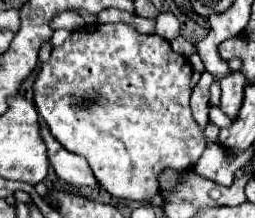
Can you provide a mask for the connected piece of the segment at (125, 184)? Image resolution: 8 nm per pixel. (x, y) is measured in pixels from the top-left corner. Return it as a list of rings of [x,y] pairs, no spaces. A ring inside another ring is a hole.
[[[94,23],[94,25],[84,25],[84,27],[76,29],[76,31],[72,31],[68,35],[68,39],[60,47],[54,47],[52,49],[50,59],[40,65],[38,77],[34,81],[34,103],[36,103],[38,113],[42,115],[42,119],[46,121],[46,125],[50,127],[50,133],[58,139],[58,143],[62,147],[66,147],[70,153],[76,153],[76,155],[82,155],[82,157],[88,159],[90,169],[92,169],[92,173],[94,173],[94,177],[96,177],[96,181],[98,181],[98,185],[102,189],[106,189],[116,199],[148,201],[150,197],[154,197],[158,193],[158,173],[160,171],[164,171],[166,167],[172,167],[176,171],[184,171],[184,169],[194,167],[196,161],[198,161],[198,157],[202,155],[206,143],[208,143],[204,131],[198,127],[198,123],[192,117],[190,89],[188,89],[190,75],[192,75],[192,67],[190,67],[188,59],[184,55],[174,53],[172,47],[170,47],[170,43],[164,37],[160,37],[156,33],[154,35],[142,35],[142,33],[138,33],[128,23],[112,23],[112,25]]]

